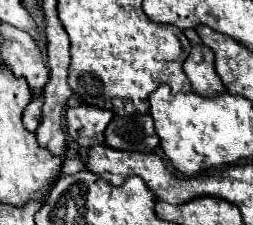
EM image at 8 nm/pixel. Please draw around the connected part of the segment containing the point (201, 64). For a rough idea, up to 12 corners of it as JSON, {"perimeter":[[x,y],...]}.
{"perimeter":[[195,45],[183,65],[197,95],[221,95],[213,51]]}

